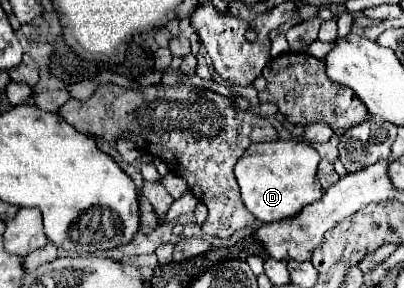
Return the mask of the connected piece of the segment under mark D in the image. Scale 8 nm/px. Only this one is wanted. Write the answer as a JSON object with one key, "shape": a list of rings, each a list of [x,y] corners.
{"shape":[[[273,141],[253,143],[235,165],[235,177],[241,187],[245,207],[263,223],[293,219],[301,209],[319,201],[323,191],[317,177],[319,153],[305,141]]]}

